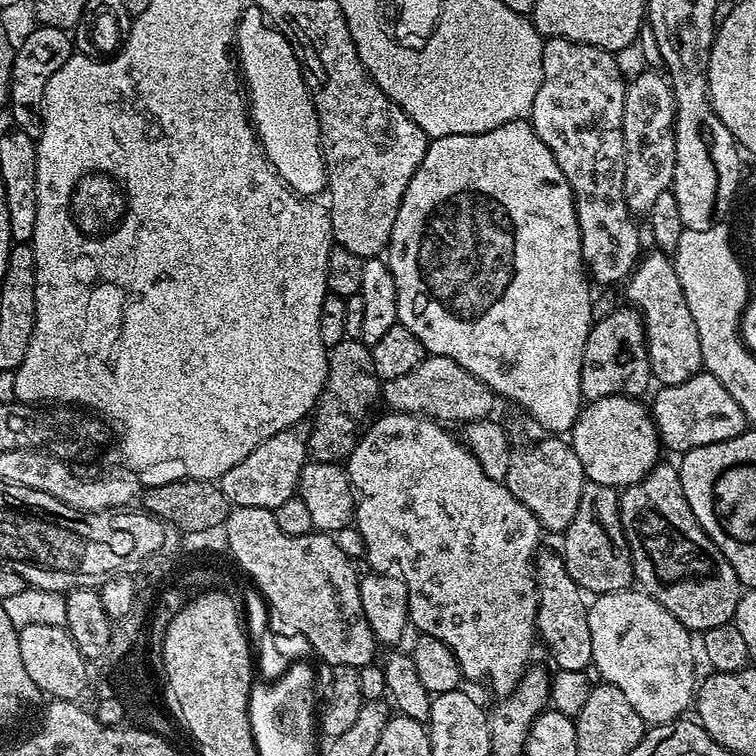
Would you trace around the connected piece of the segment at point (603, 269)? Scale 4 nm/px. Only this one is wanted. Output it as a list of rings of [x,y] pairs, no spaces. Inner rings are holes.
[[[557,36],[547,37],[540,57],[540,85],[538,94],[534,94],[530,117],[532,129],[538,134],[538,138],[542,138],[542,142],[546,142],[546,146],[554,154],[554,162],[558,162],[562,174],[566,174],[566,182],[570,182],[582,242],[584,267],[597,285],[627,281],[635,272],[642,255],[640,232],[632,221],[635,220],[634,213],[626,206],[624,193],[622,114],[626,76],[620,73],[620,64],[616,60],[619,59],[613,53],[598,46]]]

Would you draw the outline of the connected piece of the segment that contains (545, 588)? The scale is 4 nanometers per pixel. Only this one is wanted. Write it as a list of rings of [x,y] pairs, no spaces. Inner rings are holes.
[[[546,548],[541,549],[533,561],[533,576],[539,608],[536,611],[536,629],[558,670],[585,671],[593,658],[588,607],[582,589],[570,578],[563,557]]]

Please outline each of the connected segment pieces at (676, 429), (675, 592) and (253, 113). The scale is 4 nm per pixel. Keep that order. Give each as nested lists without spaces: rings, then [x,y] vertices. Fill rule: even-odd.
[[[702,370],[694,374],[694,378],[686,378],[686,382],[666,384],[657,389],[650,411],[660,443],[667,451],[669,448],[675,454],[683,454],[698,446],[726,442],[730,438],[738,438],[738,434],[749,427],[746,414],[742,414],[742,406],[734,402],[730,390],[726,390],[714,374]]]
[[[657,463],[644,480],[631,484],[619,493],[620,521],[634,566],[635,583],[650,598],[666,606],[666,610],[670,610],[670,614],[674,614],[684,628],[702,634],[710,630],[710,626],[722,626],[735,621],[742,585],[738,574],[734,574],[734,566],[726,562],[722,550],[714,546],[714,542],[702,530],[698,518],[694,518],[694,510],[690,510],[690,502],[686,502],[686,494],[682,490],[679,467],[675,463],[664,463]]]
[[[249,6],[240,13],[234,52],[238,57],[238,68],[242,73],[243,83],[246,85],[250,119],[268,160],[275,166],[280,179],[297,195],[312,198],[318,192],[323,193],[327,187],[327,172],[324,168],[323,153],[320,151],[320,123],[312,101],[312,92],[304,80],[305,71],[296,61],[290,42],[276,29],[272,19],[263,10]]]

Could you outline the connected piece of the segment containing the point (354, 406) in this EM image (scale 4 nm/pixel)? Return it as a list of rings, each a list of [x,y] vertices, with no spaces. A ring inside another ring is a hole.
[[[345,338],[328,353],[328,380],[316,407],[311,413],[308,428],[308,450],[313,461],[335,464],[347,461],[354,450],[362,429],[373,415],[372,407],[382,396],[382,381],[377,378],[369,345]],[[369,415],[369,416],[368,416]]]

